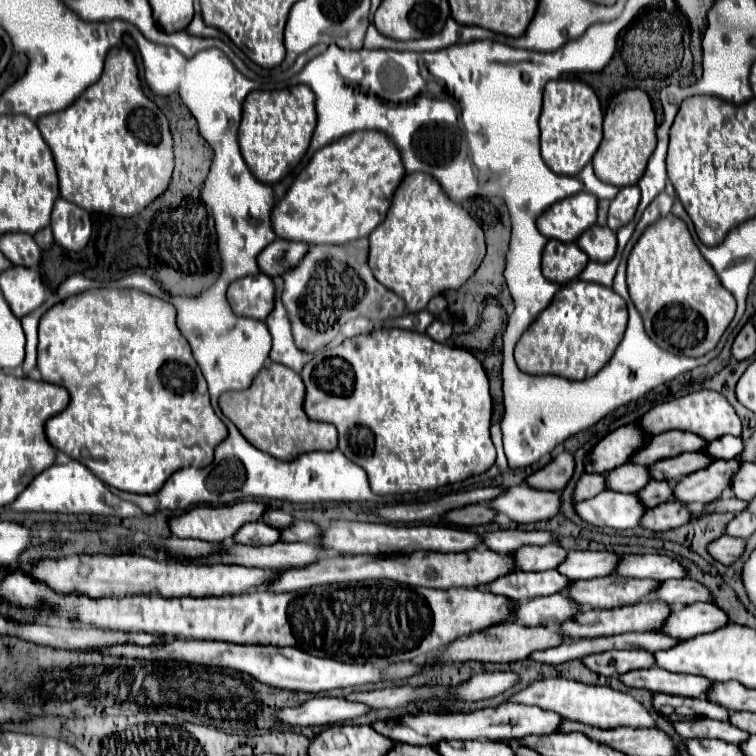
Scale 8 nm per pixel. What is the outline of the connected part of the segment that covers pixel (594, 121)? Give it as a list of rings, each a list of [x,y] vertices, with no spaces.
[[[552,80],[544,88],[544,108],[540,116],[540,144],[542,144],[542,158],[556,174],[578,174],[594,156],[602,140],[602,108],[598,102],[596,92],[578,80]]]

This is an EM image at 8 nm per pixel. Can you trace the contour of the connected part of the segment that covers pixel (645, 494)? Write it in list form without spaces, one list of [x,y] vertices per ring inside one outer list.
[[[652,480],[652,482],[648,482],[648,486],[646,486],[644,490],[640,490],[638,494],[640,494],[642,502],[644,502],[648,508],[658,506],[658,504],[668,502],[668,500],[674,498],[674,490],[672,490],[672,486],[670,486],[668,480]]]

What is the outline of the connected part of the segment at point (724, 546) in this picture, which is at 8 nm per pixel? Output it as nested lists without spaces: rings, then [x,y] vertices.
[[[724,534],[722,538],[718,538],[716,542],[712,542],[712,544],[708,546],[708,552],[710,552],[718,562],[722,562],[722,564],[728,566],[728,564],[736,562],[736,560],[742,556],[744,548],[746,548],[746,540],[744,540],[744,538],[732,538],[732,536]]]

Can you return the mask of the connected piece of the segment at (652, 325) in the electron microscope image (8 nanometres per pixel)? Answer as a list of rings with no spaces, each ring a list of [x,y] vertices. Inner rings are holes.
[[[664,216],[644,230],[628,258],[628,290],[634,306],[638,308],[646,334],[666,352],[680,356],[704,356],[714,350],[726,332],[736,312],[736,300],[720,284],[714,268],[704,260],[698,246],[692,240],[688,226],[676,216]]]

